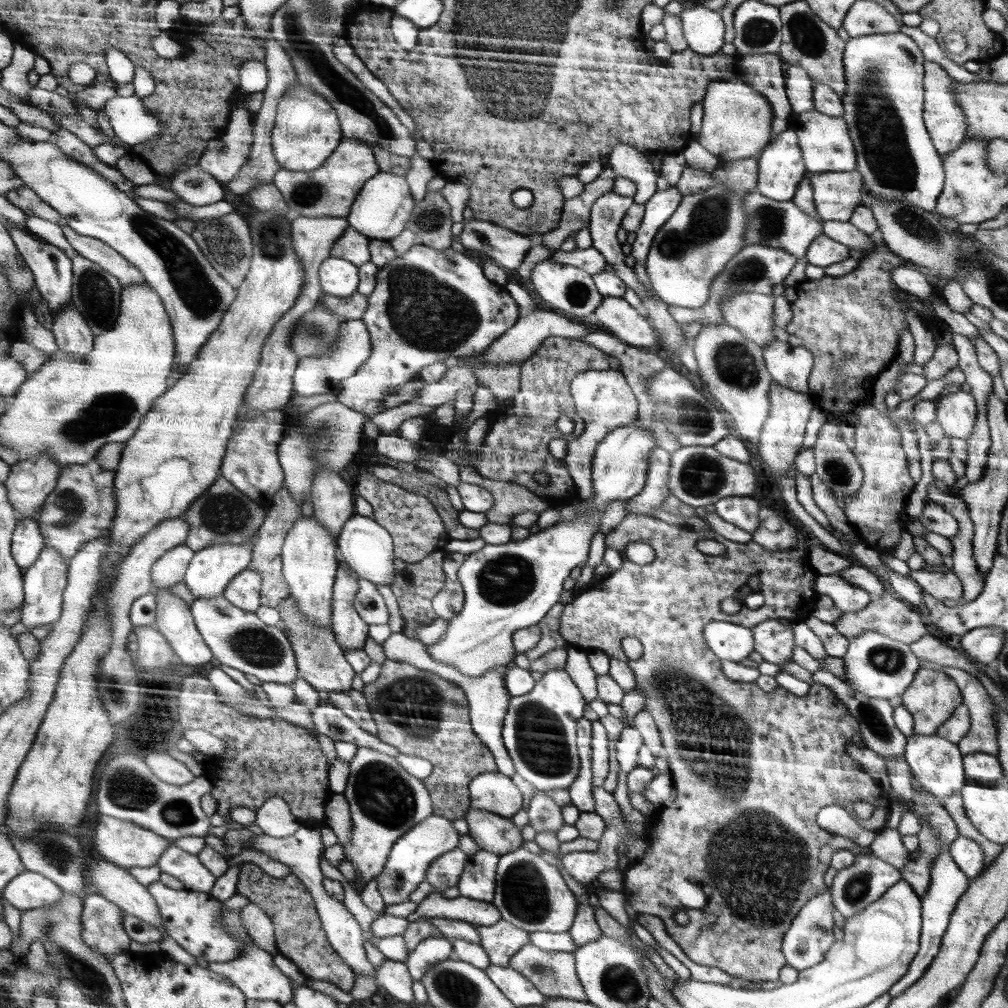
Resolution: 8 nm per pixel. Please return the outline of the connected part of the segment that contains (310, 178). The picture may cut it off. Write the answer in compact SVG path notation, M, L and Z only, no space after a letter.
M344 139L335 153L314 171L299 172L281 169L273 179L288 206L287 218L292 222L299 217L348 217L355 199L368 180L378 175L378 164L372 150L359 139Z

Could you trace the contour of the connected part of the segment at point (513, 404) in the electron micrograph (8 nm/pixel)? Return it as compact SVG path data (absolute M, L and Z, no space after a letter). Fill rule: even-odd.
M561 336L546 338L534 352L530 352L528 360L521 364L519 391L512 396L508 407L500 409L500 418L489 428L483 445L473 452L465 437L459 452L460 458L456 462L460 470L464 471L471 462L475 470L488 480L519 484L546 500L563 498L567 502L574 499L574 480L570 474L565 473L564 460L553 457L548 451L548 442L554 438L563 438L567 442L575 441L583 435L585 420L578 415L570 386L576 375L591 370L620 371L621 362L615 356L584 341L565 339ZM560 416L568 416L574 420L574 432L562 434L558 430L556 422ZM538 470L544 470L550 477L547 485L540 485L534 480L534 473Z

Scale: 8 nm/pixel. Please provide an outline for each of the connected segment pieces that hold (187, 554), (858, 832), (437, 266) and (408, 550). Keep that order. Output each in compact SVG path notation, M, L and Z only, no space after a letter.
M190 545L173 548L167 552L154 566L153 577L156 590L170 589L185 580L196 551Z
M834 804L820 809L816 815L816 824L828 832L845 836L858 846L863 847L869 847L873 841L872 836L878 833L869 833L852 819L844 808Z
M418 243L379 269L375 291L370 295L362 318L369 332L371 353L352 376L342 380L337 400L356 412L364 413L364 416L376 416L382 411L383 400L391 392L412 379L421 378L419 372L424 366L444 361L448 356L480 356L520 317L518 305L506 288L496 288L496 283L488 280L481 263L450 247L440 250Z
M368 471L361 472L356 490L373 506L371 517L391 534L395 558L415 563L431 552L444 550L452 539L435 506L425 496L384 482Z

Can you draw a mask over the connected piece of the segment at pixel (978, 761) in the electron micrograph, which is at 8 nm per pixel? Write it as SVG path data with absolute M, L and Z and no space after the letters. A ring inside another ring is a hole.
M986 752L965 754L964 768L967 768L970 782L994 783L1004 775L997 756Z

